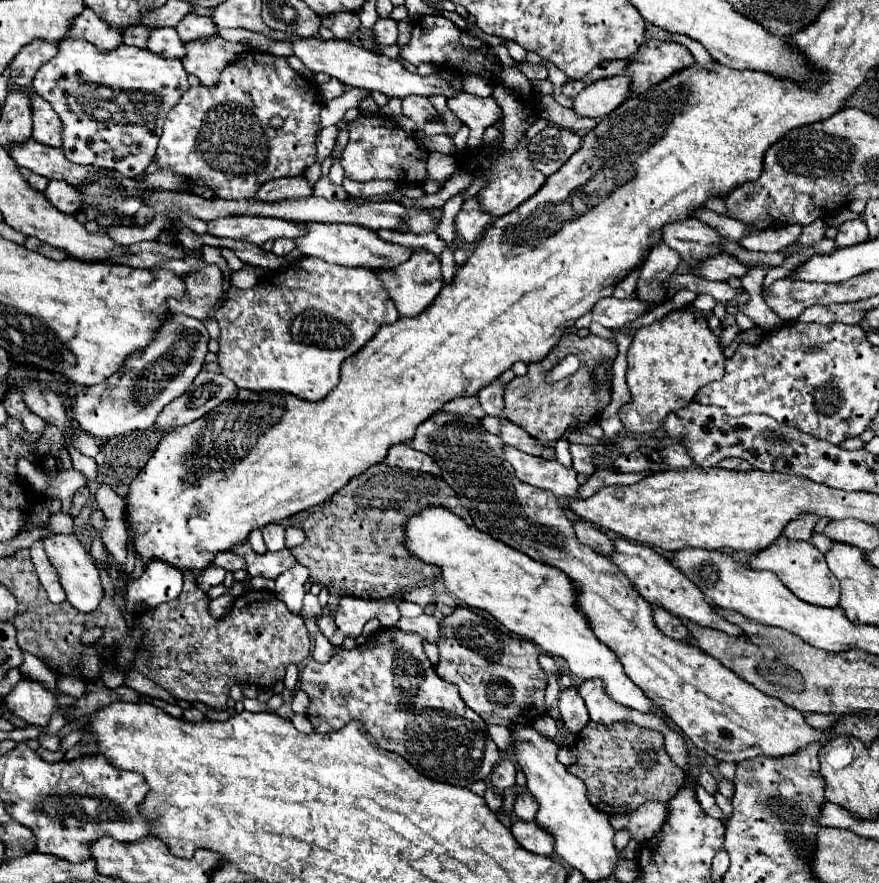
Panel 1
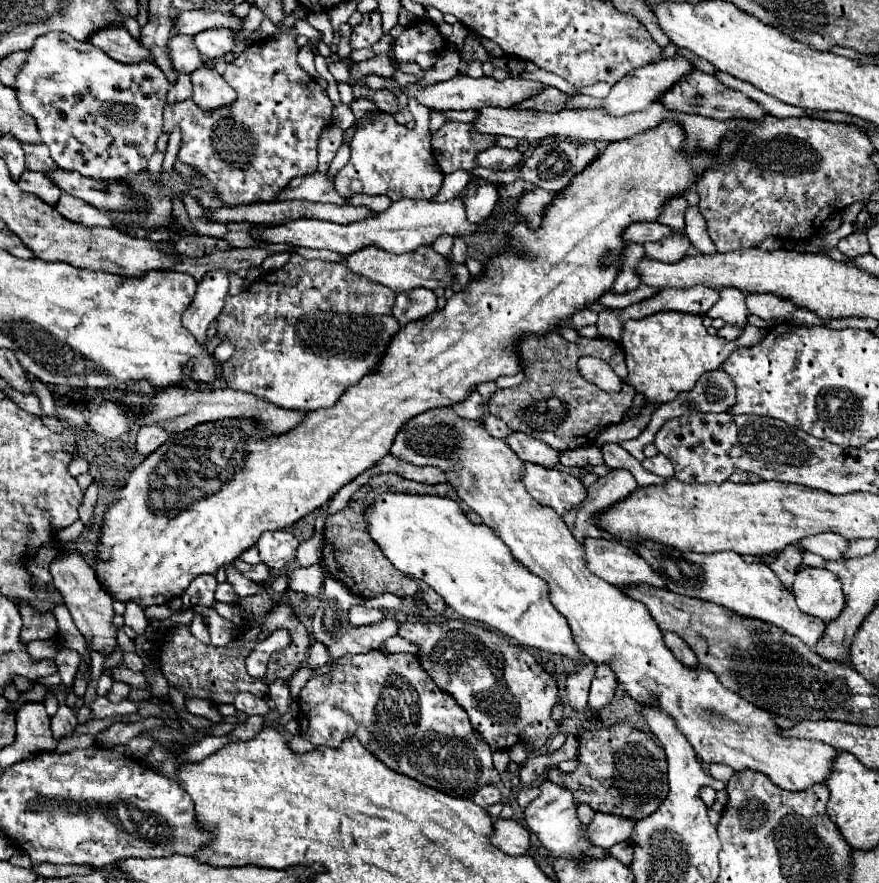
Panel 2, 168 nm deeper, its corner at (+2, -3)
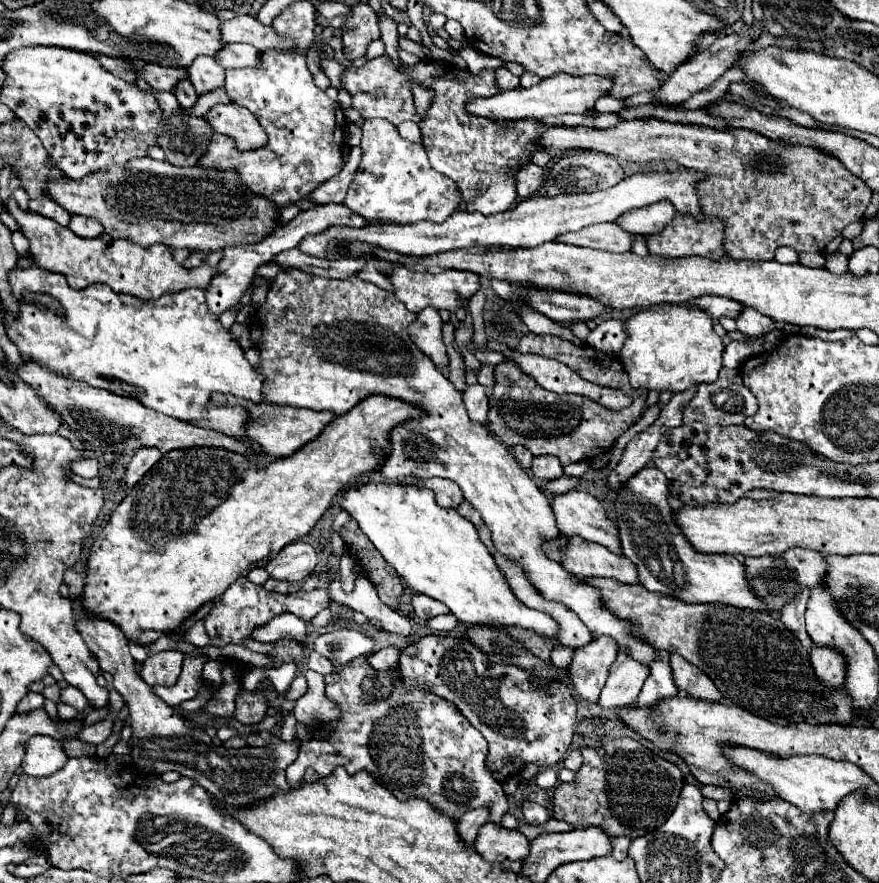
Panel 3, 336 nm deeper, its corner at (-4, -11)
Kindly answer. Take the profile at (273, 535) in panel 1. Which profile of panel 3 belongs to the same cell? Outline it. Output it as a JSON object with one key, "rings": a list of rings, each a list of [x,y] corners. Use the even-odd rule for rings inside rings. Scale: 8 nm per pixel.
{"rings":[[[290,542],[276,554],[272,560],[266,562],[266,570],[270,578],[286,580],[286,582],[300,582],[312,574],[318,562],[316,550],[306,542]]]}

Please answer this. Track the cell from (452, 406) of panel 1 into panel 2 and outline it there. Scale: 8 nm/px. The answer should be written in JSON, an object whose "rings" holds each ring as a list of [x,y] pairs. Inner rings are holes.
{"rings":[[[472,390],[472,392],[466,396],[466,400],[454,404],[452,408],[454,408],[454,412],[456,412],[458,416],[462,416],[462,418],[482,420],[482,416],[484,416],[484,412],[486,412],[486,402],[484,402],[484,398],[482,398],[476,390]]]}

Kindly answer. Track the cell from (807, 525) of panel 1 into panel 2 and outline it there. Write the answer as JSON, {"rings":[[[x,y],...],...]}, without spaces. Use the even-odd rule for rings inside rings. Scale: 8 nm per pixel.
{"rings":[[[788,546],[786,550],[778,552],[776,562],[770,564],[772,572],[780,578],[780,582],[784,584],[784,588],[788,592],[792,592],[792,584],[794,584],[794,574],[800,570],[802,564],[802,552],[796,550],[796,546]]]}

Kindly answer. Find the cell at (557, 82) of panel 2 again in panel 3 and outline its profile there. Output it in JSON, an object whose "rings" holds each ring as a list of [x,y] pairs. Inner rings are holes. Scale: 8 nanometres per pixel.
{"rings":[[[602,96],[602,98],[598,98],[598,102],[594,104],[594,108],[598,112],[618,112],[618,110],[624,108],[624,104],[620,100],[614,100],[612,96]]]}

